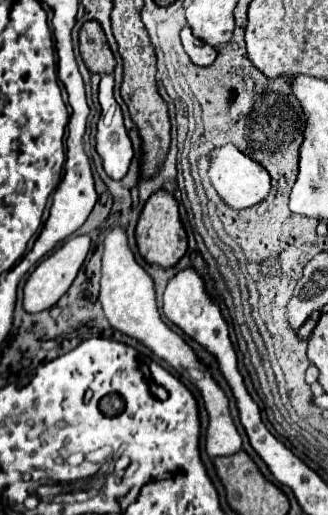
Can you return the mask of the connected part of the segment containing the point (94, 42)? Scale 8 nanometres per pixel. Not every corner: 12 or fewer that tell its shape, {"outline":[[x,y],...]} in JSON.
{"outline":[[98,21],[80,29],[80,55],[90,73],[106,75],[116,59]]}

